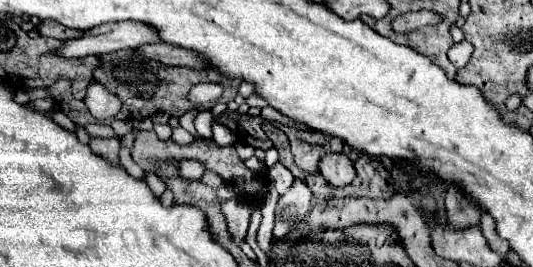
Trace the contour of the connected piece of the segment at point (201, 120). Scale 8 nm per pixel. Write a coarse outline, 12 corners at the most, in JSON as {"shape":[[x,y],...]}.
{"shape":[[201,111],[195,117],[195,129],[201,137],[211,137],[213,115]]}

